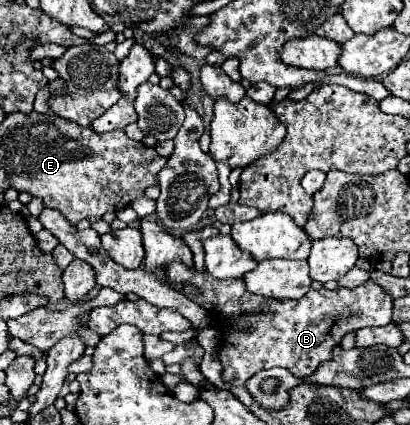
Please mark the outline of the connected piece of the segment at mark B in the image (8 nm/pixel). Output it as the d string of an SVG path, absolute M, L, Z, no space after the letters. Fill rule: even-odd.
M180 262L168 266L168 276L172 284L188 282L200 288L200 296L190 298L212 312L214 324L222 334L222 376L224 380L238 384L246 384L250 376L272 366L288 368L296 378L304 378L312 374L322 360L326 360L326 352L332 352L346 332L364 326L384 326L392 316L392 298L370 280L358 288L310 290L298 300L270 300L250 294L244 288L242 278L218 280L208 272L202 276L196 270L184 268ZM232 326L248 326L250 330L238 334Z

